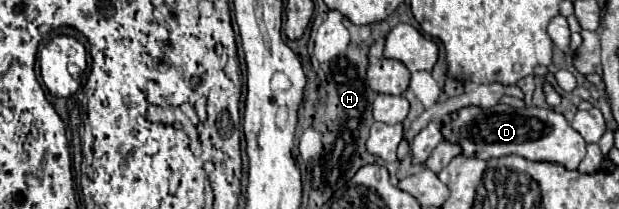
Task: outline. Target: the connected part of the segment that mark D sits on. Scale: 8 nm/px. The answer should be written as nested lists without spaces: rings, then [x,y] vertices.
[[[497,103],[489,109],[479,105],[461,107],[455,113],[455,119],[443,121],[441,133],[445,141],[461,147],[461,155],[477,159],[521,155],[531,161],[555,161],[567,169],[577,169],[586,155],[586,142],[571,125],[567,125],[567,119],[557,111],[543,107],[515,109],[503,103]]]

